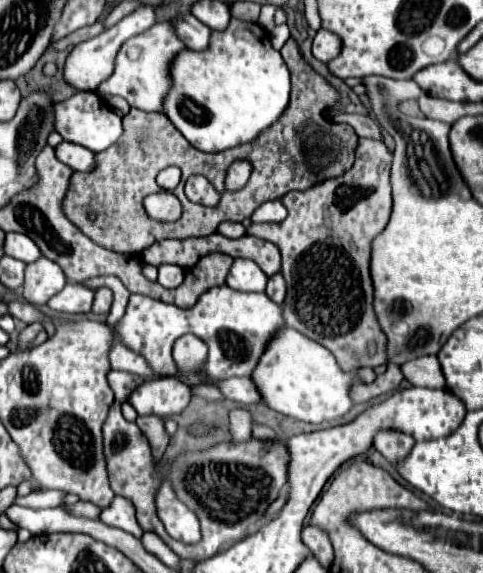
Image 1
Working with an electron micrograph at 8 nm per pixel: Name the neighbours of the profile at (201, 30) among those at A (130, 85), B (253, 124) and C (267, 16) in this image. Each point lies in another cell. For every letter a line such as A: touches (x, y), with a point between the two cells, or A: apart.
A: touches (178, 35)
B: touches (202, 49)
C: apart

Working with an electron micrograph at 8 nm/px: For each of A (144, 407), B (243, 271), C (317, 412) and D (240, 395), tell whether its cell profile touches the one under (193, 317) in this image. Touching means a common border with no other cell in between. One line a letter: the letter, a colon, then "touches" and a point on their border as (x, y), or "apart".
A: touches (165, 376)
B: touches (243, 291)
C: touches (266, 347)
D: touches (232, 377)

